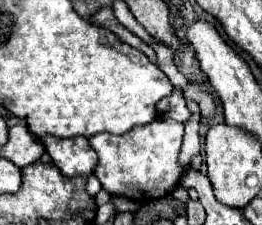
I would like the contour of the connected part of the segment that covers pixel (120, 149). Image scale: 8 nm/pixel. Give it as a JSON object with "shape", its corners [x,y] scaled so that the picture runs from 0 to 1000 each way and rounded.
{"shape":[[[595,524],[565,542],[565,560],[519,560],[519,578],[458,604],[382,587],[344,613],[351,658],[374,684],[374,738],[359,773],[382,800],[389,836],[435,871],[481,871],[534,907],[618,880],[679,827],[702,756],[679,729],[695,604],[702,560],[641,524]]]}

